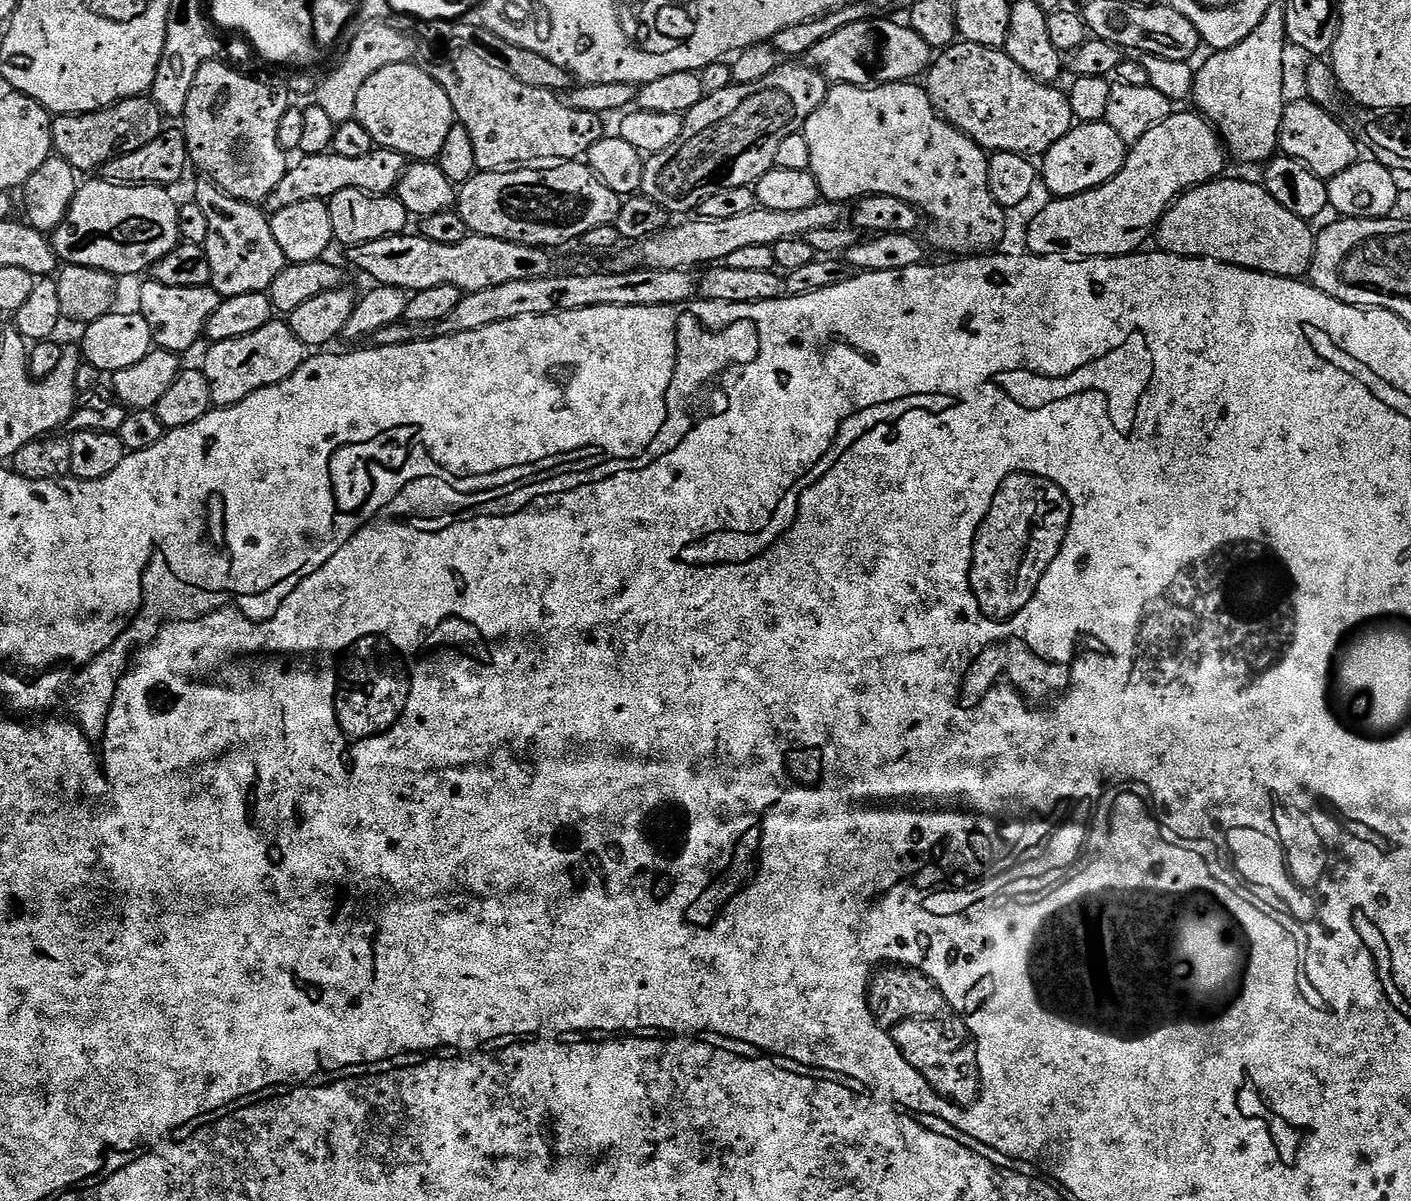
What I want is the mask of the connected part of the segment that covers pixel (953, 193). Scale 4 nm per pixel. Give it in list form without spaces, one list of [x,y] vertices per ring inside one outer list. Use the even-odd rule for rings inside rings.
[[[903,82],[878,84],[871,87],[848,84],[832,84],[829,87],[822,106],[818,106],[818,110],[814,110],[814,114],[810,114],[810,118],[804,123],[802,129],[806,138],[806,146],[810,146],[810,171],[812,171],[818,182],[821,197],[828,202],[845,202],[844,200],[850,199],[851,196],[854,196],[853,198],[863,198],[892,195],[894,198],[901,199],[902,202],[912,204],[927,219],[929,216],[933,224],[932,232],[940,239],[941,246],[956,252],[952,254],[957,257],[967,258],[991,253],[1000,247],[1003,231],[1006,230],[1006,222],[1004,221],[1005,208],[998,206],[998,202],[994,202],[994,194],[990,194],[990,186],[988,185],[989,153],[981,148],[979,144],[975,144],[965,132],[959,132],[954,125],[942,119],[940,113],[936,111],[936,107],[930,102],[927,87],[920,85],[919,88],[918,85],[919,83],[916,82]]]

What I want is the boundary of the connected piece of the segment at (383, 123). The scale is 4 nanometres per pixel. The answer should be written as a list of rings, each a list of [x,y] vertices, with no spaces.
[[[416,62],[386,66],[378,74],[370,74],[362,82],[362,90],[358,90],[354,119],[366,126],[373,145],[389,148],[416,162],[435,161],[446,143],[446,134],[457,123],[446,90]]]

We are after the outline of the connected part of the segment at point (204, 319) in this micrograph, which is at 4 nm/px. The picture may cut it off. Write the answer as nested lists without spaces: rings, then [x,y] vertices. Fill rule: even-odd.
[[[145,279],[140,288],[138,311],[150,325],[152,343],[159,351],[185,354],[204,336],[204,328],[210,322],[210,314],[218,310],[222,297],[211,286],[207,288],[183,288],[162,286],[162,282]]]

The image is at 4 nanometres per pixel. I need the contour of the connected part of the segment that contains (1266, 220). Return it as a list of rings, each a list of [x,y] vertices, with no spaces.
[[[1228,179],[1200,184],[1172,203],[1154,232],[1159,251],[1217,260],[1271,276],[1303,277],[1312,265],[1316,245],[1313,225],[1278,206],[1263,183]]]

